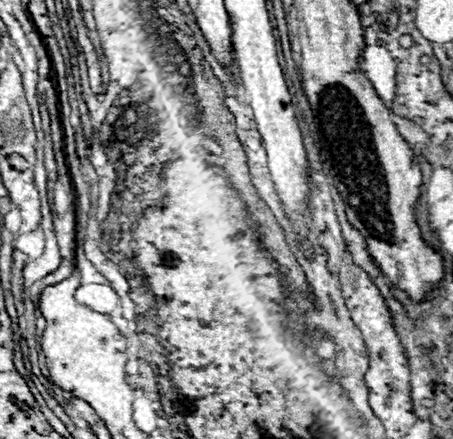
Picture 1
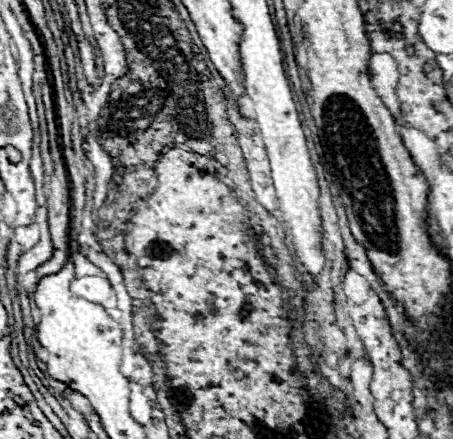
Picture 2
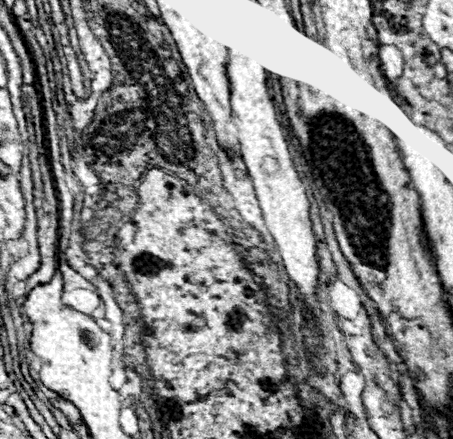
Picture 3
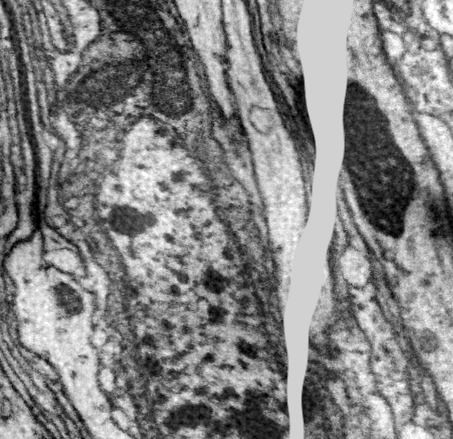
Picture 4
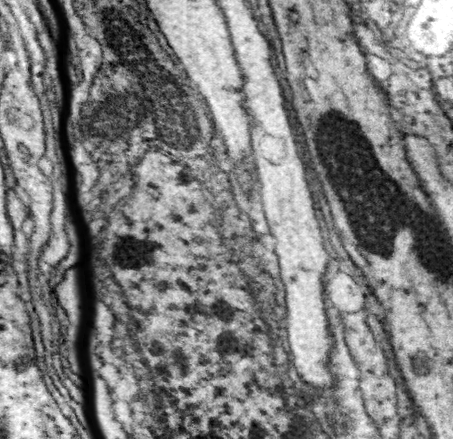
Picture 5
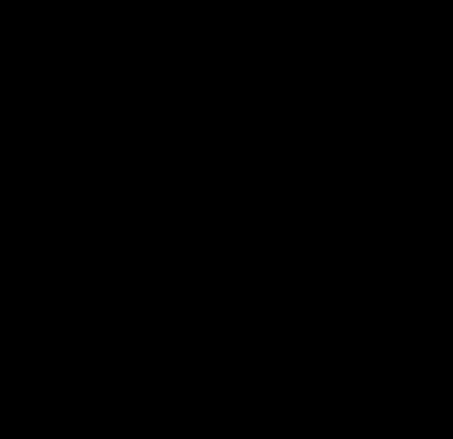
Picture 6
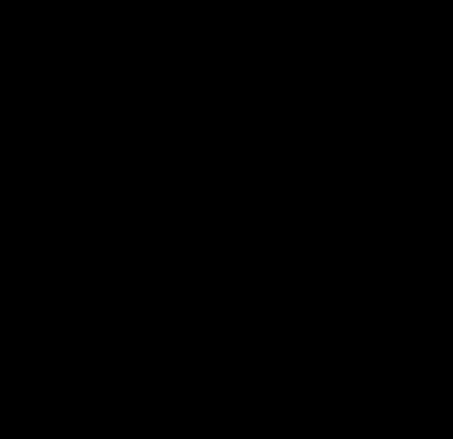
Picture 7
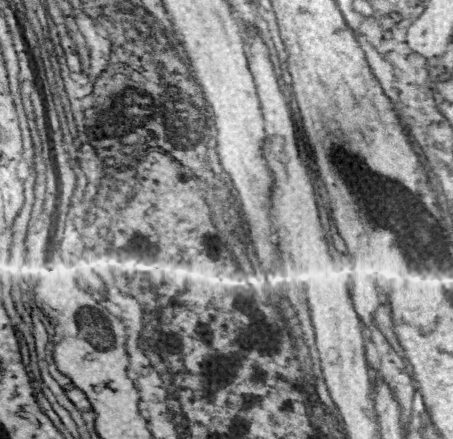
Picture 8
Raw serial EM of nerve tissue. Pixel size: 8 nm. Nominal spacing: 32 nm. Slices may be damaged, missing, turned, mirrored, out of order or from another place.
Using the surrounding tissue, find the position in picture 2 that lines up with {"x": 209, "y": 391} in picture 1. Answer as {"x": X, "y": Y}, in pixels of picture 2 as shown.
{"x": 205, "y": 383}

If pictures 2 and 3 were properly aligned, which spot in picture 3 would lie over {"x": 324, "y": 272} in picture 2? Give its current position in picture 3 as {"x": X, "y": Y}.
{"x": 315, "y": 283}

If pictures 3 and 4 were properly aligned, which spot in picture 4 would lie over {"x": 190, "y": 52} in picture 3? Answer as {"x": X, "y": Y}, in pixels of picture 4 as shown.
{"x": 188, "y": 6}

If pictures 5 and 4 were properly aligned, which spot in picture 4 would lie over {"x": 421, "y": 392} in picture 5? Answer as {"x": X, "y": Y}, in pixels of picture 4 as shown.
{"x": 431, "y": 370}

